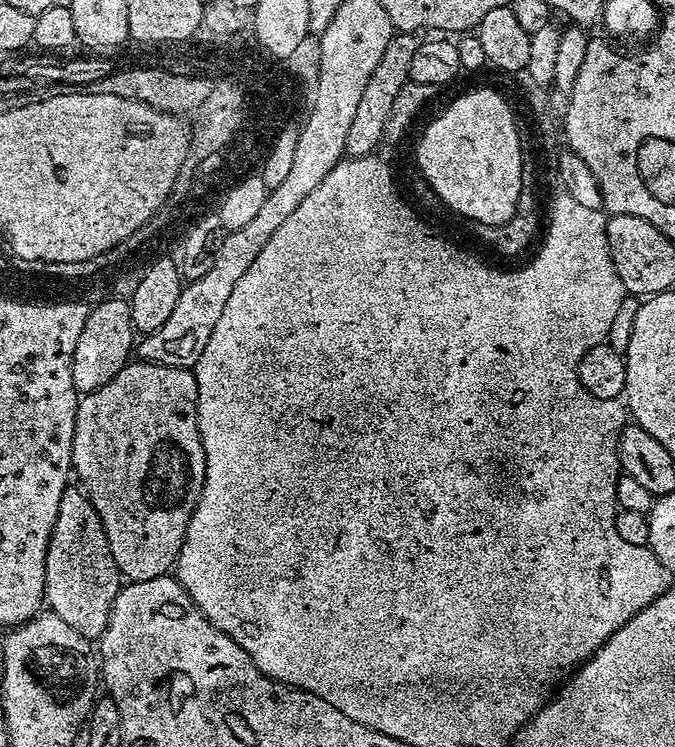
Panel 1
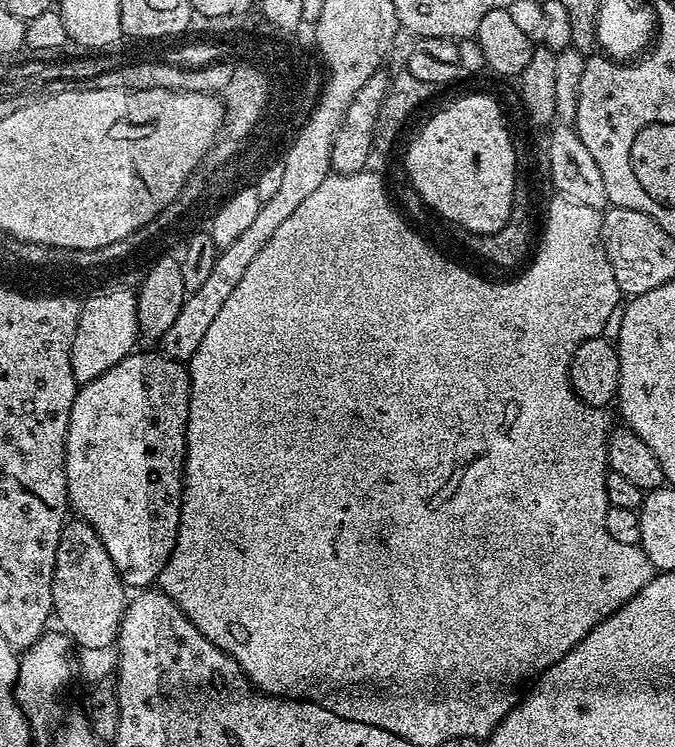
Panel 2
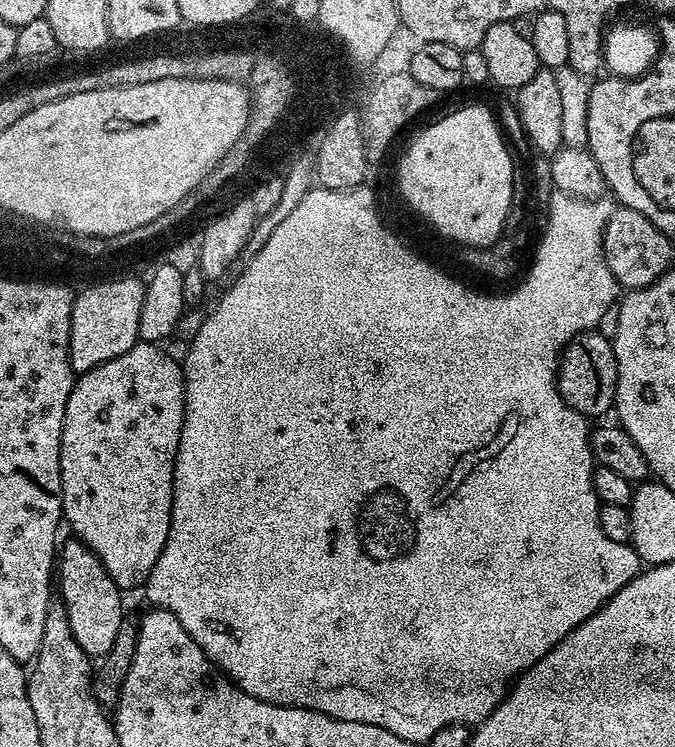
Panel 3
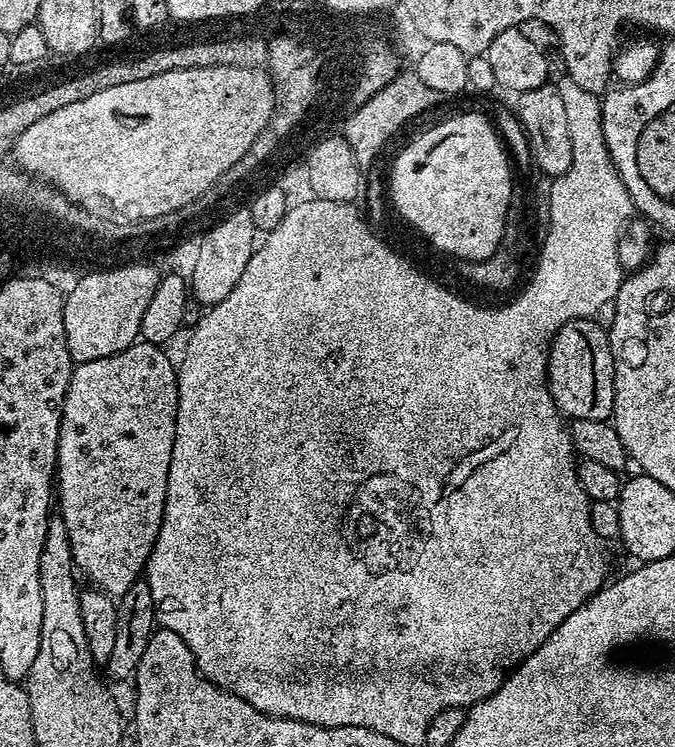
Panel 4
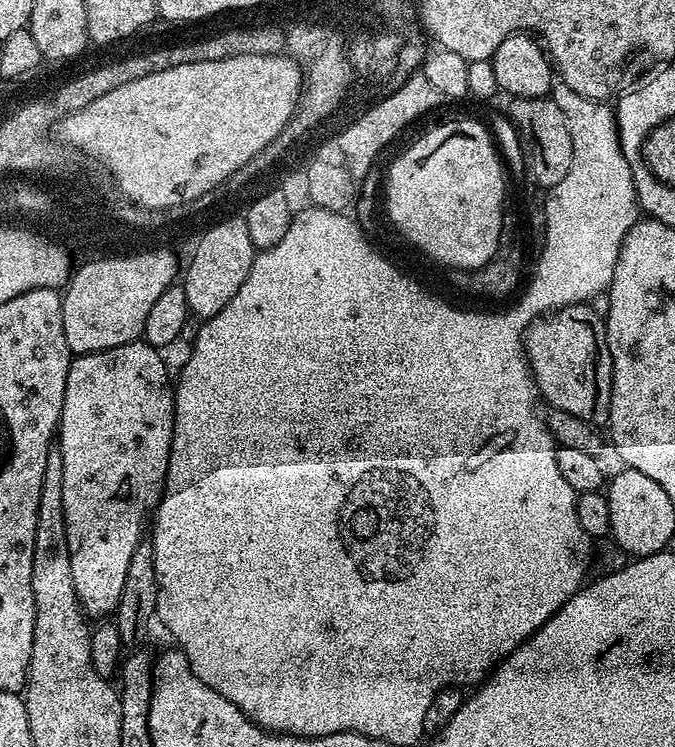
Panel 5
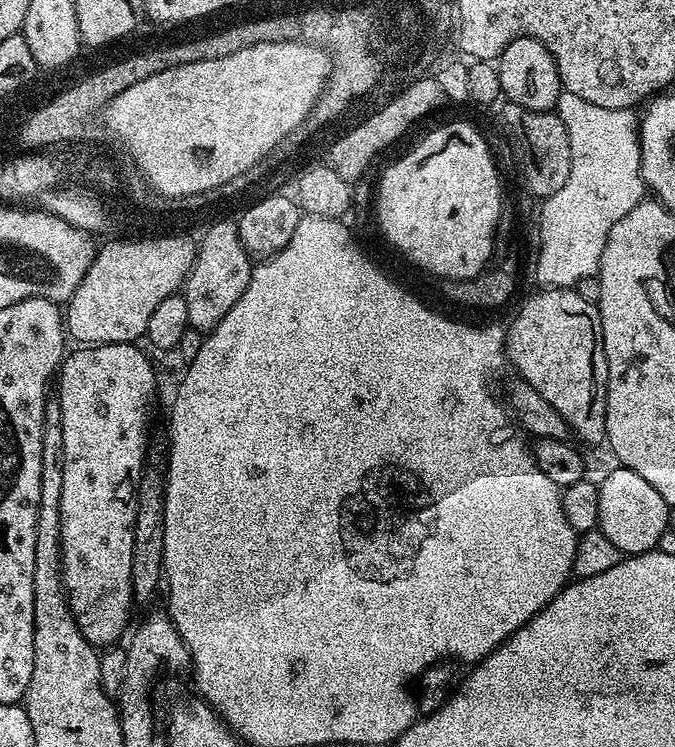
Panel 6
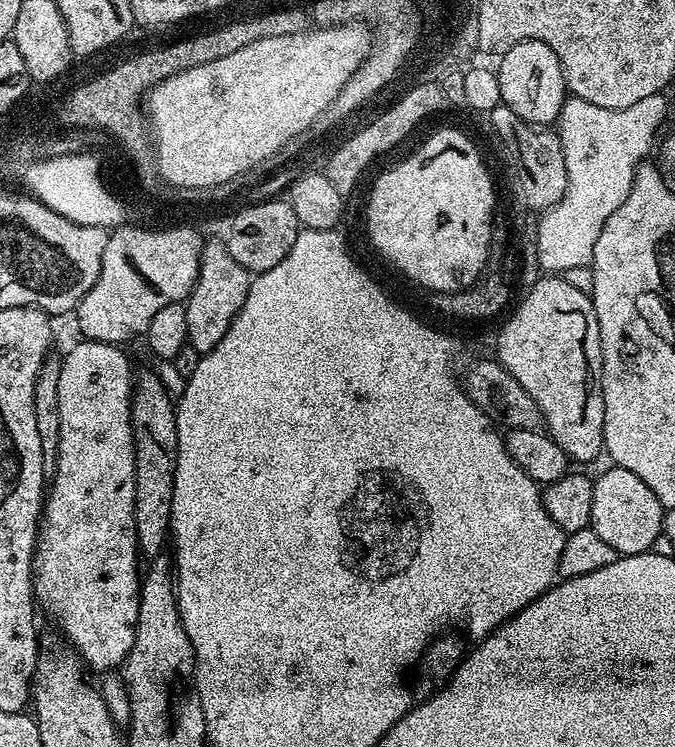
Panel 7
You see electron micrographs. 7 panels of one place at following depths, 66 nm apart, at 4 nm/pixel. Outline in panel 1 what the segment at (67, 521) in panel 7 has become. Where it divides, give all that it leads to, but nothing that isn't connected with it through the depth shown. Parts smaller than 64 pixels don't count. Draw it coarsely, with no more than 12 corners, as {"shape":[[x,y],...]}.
{"shape":[[190,368],[80,396],[72,467],[125,581],[167,576],[204,488]]}

